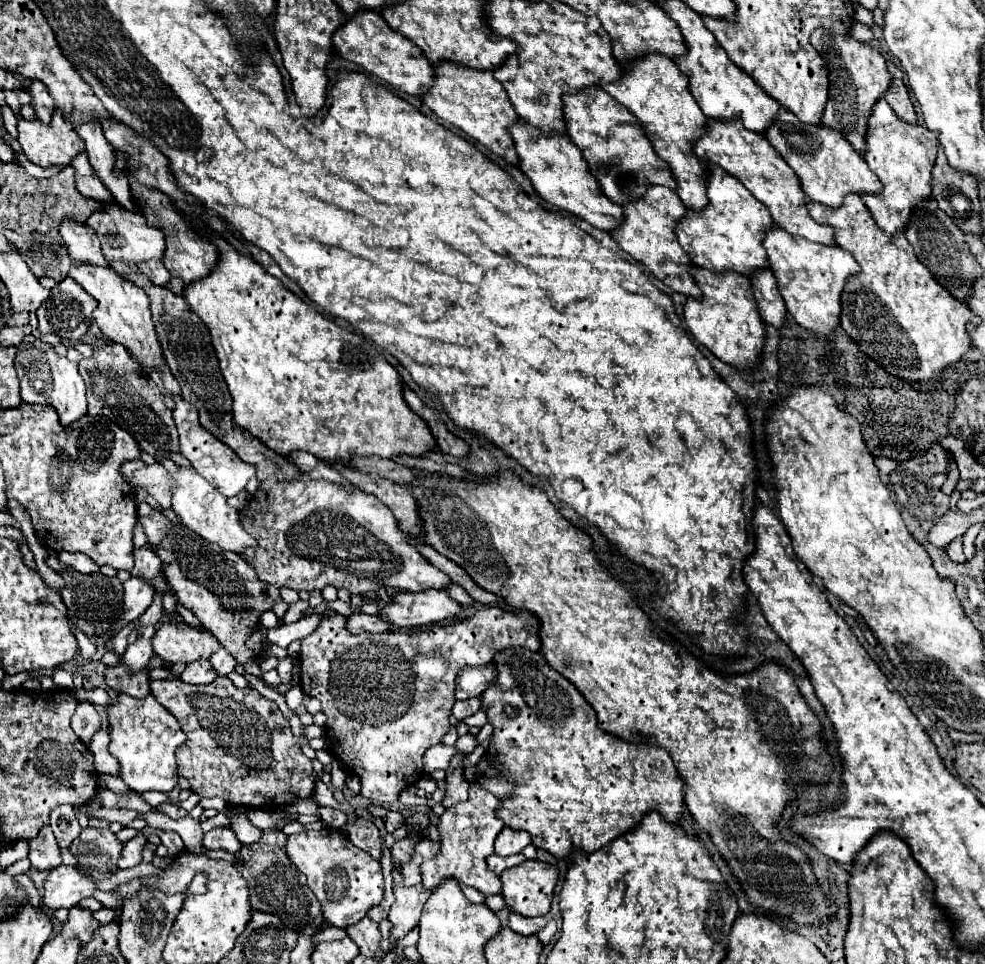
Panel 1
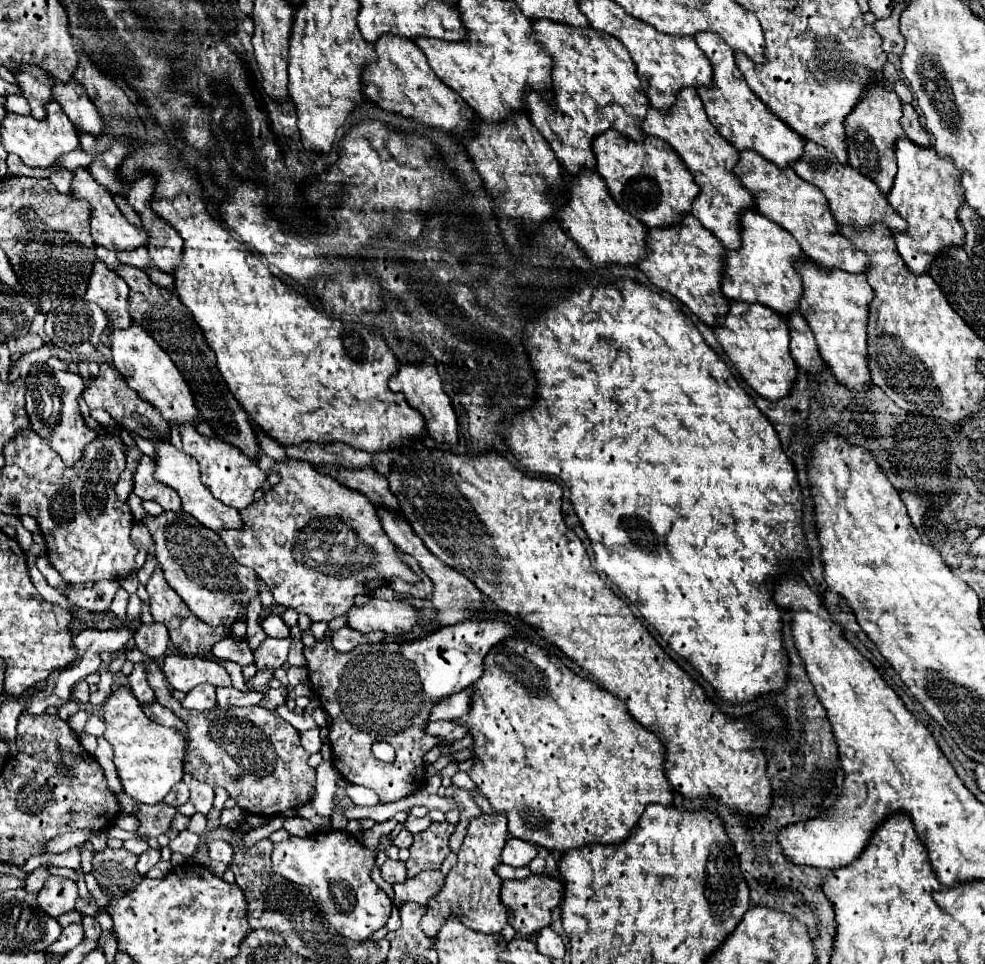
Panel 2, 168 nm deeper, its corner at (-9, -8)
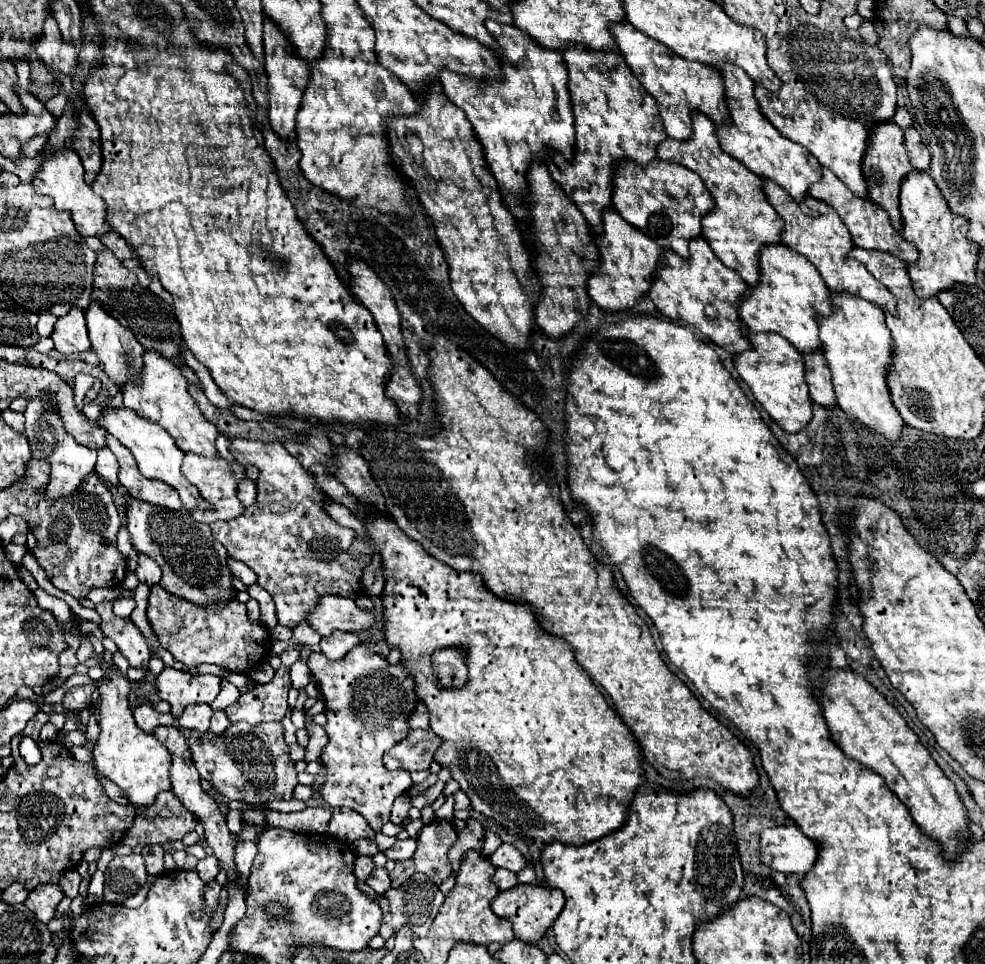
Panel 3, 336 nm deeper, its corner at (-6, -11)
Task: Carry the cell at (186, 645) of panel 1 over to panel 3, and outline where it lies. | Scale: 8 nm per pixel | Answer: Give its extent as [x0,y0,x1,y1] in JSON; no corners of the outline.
[156,668,220,716]

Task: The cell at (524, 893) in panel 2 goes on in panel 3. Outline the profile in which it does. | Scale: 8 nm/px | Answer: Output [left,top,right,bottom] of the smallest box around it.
[492,884,566,942]

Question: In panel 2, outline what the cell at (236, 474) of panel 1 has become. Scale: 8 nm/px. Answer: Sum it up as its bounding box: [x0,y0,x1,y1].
[177,425,267,509]

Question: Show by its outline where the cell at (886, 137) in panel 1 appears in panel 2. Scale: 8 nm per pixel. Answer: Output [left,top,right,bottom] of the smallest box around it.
[887,137,963,273]

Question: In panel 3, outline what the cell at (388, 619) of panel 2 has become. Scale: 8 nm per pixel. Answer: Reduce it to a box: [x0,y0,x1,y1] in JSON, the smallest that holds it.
[308,596,374,636]

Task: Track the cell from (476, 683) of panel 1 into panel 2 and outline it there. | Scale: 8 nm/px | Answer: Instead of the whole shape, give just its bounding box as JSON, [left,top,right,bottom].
[431,687,471,721]

